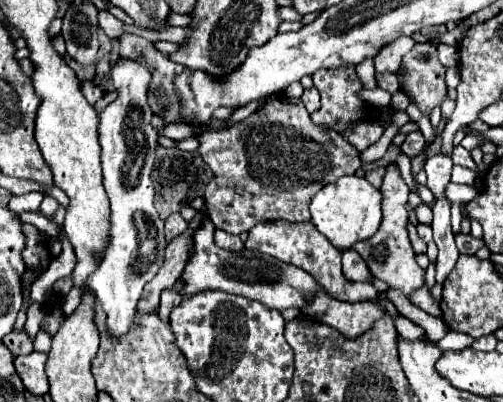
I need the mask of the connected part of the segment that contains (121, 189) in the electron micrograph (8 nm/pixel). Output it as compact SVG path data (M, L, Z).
M119 59L111 69L111 79L115 89L119 91L117 99L105 107L105 111L99 115L99 145L101 145L101 169L103 169L103 187L107 191L109 203L111 203L111 229L109 229L109 245L105 251L105 257L95 273L89 275L81 287L73 287L62 298L61 306L66 315L71 314L80 304L84 290L93 289L107 313L107 329L113 337L123 335L129 331L129 325L133 321L133 315L137 311L137 301L141 297L143 287L157 275L157 269L161 265L155 265L155 259L163 259L165 251L165 237L163 237L163 221L157 217L153 207L153 181L151 181L151 169L155 161L155 149L157 149L157 131L151 127L151 109L147 105L147 85L149 85L149 71L141 67L135 61Z

